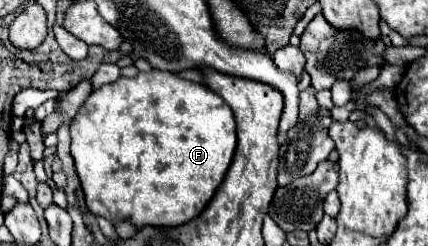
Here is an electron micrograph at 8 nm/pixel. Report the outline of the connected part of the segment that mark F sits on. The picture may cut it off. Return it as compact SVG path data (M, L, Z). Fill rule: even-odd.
M149 71L149 73L139 73L137 77L129 79L129 77L119 77L115 83L103 85L101 89L93 91L87 101L81 105L79 113L75 115L75 119L71 121L73 133L73 145L71 145L71 157L75 161L75 169L85 193L85 203L89 213L97 215L97 217L105 217L107 221L131 221L135 227L179 227L191 219L195 219L205 205L209 203L209 199L213 197L213 193L217 191L217 187L221 185L229 163L233 159L235 153L235 145L237 145L237 133L235 133L235 119L233 119L233 111L231 107L219 97L215 95L211 89L207 89L201 83L193 83L193 81L185 81L175 73L167 73L167 71Z

